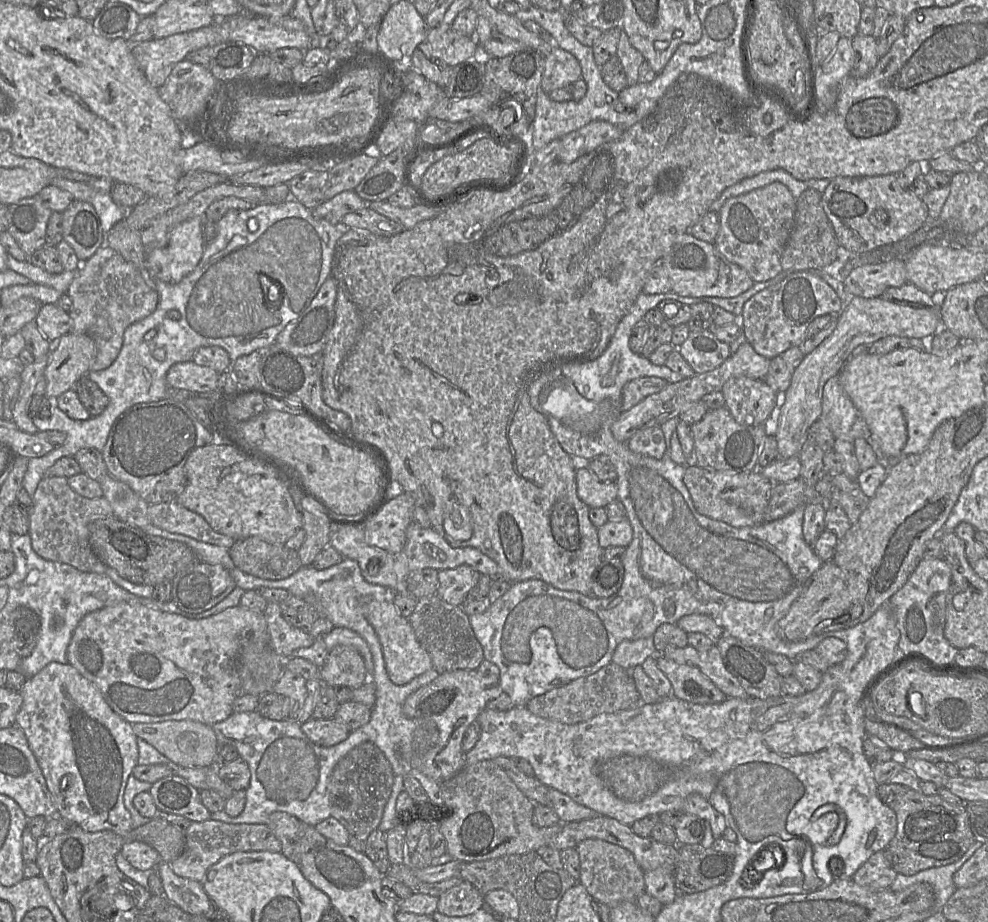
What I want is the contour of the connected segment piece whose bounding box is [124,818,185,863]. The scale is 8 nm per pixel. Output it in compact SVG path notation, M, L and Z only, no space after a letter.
M152 818L143 826L133 829L125 842L140 841L150 845L160 855L160 861L171 863L185 847L185 833L161 818Z

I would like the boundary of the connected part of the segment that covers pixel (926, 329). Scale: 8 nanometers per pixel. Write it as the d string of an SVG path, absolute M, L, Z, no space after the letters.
M850 296L849 302L838 314L838 324L833 332L806 355L795 368L777 421L775 432L778 447L777 459L789 459L799 455L808 438L810 427L821 417L826 382L833 376L839 375L856 347L869 346L888 336L923 339L933 336L940 329L941 317L938 308L914 308L886 301L880 297Z

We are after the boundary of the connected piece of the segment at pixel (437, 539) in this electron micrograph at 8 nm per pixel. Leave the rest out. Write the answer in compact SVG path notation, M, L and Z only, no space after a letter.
M413 522L407 528L406 543L400 554L404 556L410 573L426 568L437 571L454 569L465 564L473 567L481 575L499 578L497 563L479 549L474 547L454 548L432 528L422 528Z

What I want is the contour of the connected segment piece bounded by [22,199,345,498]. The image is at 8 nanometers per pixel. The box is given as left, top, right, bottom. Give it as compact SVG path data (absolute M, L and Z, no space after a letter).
M294 199L280 204L256 204L247 210L231 209L216 224L217 234L205 244L196 268L177 283L155 281L155 289L159 293L156 309L126 328L121 351L110 367L87 373L89 379L107 395L109 403L106 409L100 415L87 420L74 420L58 407L56 399L50 399L50 416L44 419L31 418L40 432L59 431L66 434L62 445L42 457L28 459L22 489L31 498L45 471L57 460L74 457L83 448L94 448L102 452L114 422L123 412L136 404L166 399L169 388L166 379L168 370L176 363L193 361L193 356L200 347L222 347L234 362L241 356L265 350L275 344L279 333L309 306L321 285L330 277L334 248L345 232L341 222L333 225L326 220L317 219L310 209Z

